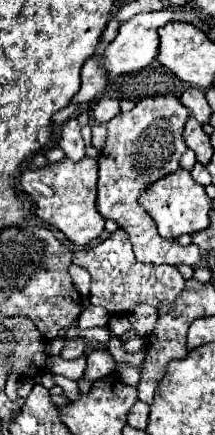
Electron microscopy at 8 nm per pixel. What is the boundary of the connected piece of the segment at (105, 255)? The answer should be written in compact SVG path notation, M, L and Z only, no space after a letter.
M116 229L104 241L96 245L86 245L74 251L72 263L84 267L92 277L90 303L104 307L110 315L126 315L136 303L148 303L158 307L160 301L174 301L184 289L184 277L172 265L144 265L138 263L128 233Z

